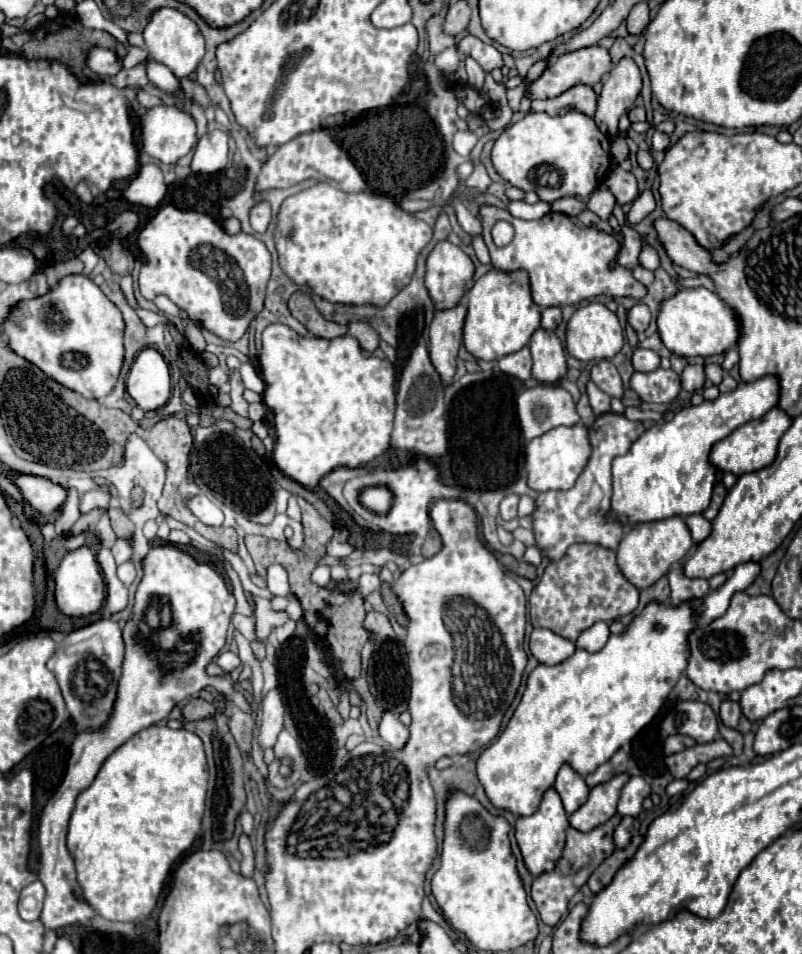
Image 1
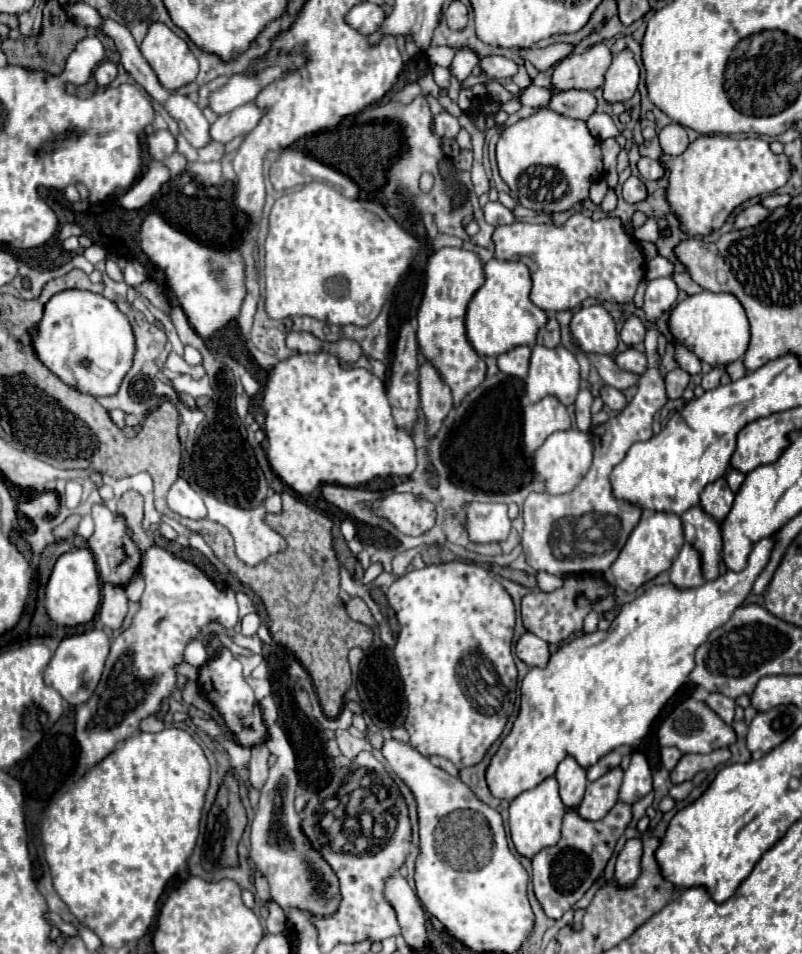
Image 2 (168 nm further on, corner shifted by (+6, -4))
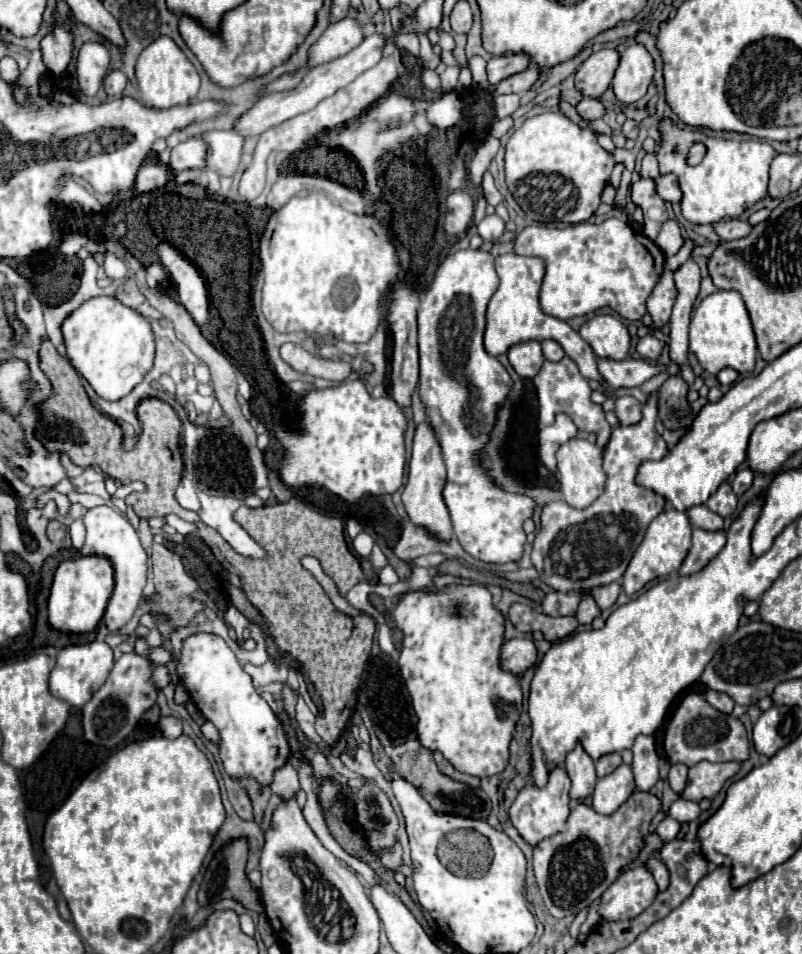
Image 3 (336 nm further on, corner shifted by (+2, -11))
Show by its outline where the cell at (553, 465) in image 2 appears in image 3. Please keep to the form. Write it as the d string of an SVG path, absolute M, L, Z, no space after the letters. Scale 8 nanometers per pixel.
M573 438L559 448L557 462L559 462L557 466L559 466L559 482L561 482L563 500L569 506L573 506L577 510L583 510L605 490L607 476L601 468L603 450L597 444L591 444L589 440L583 440L583 438Z

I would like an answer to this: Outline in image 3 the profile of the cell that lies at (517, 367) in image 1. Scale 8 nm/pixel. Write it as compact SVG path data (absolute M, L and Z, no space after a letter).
M529 340L529 342L521 342L509 348L509 362L515 368L515 372L523 378L533 378L541 364L545 362L543 352L541 352L541 344L537 340Z

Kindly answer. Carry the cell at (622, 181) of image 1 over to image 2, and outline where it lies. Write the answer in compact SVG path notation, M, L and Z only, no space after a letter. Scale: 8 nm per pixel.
M629 177L623 183L621 193L623 193L623 199L627 203L637 203L637 201L643 201L647 197L647 189L645 189L645 185L637 177Z

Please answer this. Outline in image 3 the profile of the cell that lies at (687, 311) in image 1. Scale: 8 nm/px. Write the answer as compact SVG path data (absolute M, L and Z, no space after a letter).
M717 290L699 302L691 316L689 350L697 356L701 368L709 374L717 374L725 366L735 368L739 374L753 372L757 342L751 328L749 312L737 290Z

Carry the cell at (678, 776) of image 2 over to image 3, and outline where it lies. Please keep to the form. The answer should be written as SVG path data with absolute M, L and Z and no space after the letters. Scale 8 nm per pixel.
M699 762L693 768L689 768L689 780L683 790L683 798L701 802L705 798L713 800L723 784L733 778L741 770L741 764L737 762L725 762L725 764L713 764L713 762Z

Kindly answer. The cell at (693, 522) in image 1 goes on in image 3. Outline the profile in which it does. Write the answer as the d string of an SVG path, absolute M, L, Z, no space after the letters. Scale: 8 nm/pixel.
M705 504L691 506L687 510L687 516L689 516L691 524L697 528L705 528L705 530L721 530L723 528L723 518L717 516L715 512L711 512Z

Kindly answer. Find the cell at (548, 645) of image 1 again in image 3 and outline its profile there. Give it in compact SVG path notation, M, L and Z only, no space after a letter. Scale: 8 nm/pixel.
M511 638L501 644L501 656L499 664L501 670L511 674L521 674L527 668L531 668L537 660L537 648L527 638Z

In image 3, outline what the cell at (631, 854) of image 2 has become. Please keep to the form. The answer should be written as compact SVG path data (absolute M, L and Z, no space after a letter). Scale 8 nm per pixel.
M647 866L629 868L601 896L599 914L605 922L637 918L657 896L657 884Z

